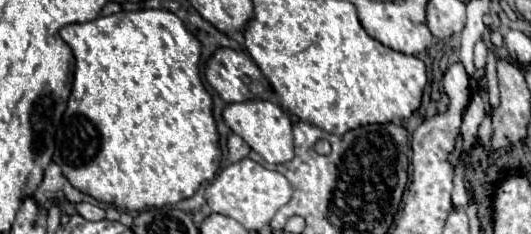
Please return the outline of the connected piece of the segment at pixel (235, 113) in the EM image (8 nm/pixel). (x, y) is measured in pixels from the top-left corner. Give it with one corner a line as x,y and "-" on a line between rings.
250,100
242,104
228,104
224,110
224,122
230,130
244,138
244,142
258,152
268,164
284,164
294,158
294,142
292,142
292,122
288,114
270,100

